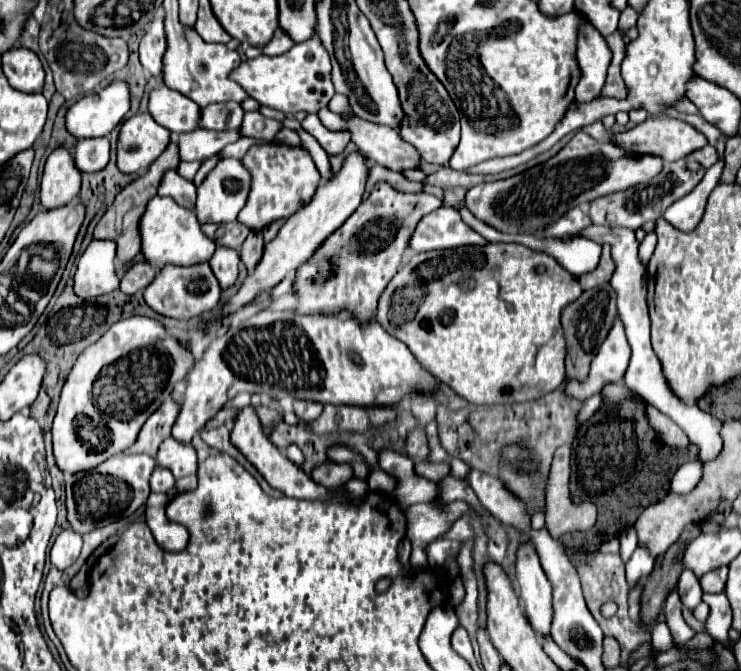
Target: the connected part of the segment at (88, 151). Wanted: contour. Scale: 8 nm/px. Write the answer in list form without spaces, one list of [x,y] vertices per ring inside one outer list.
[[[106,137],[96,141],[78,141],[74,149],[74,163],[82,173],[98,173],[108,165],[108,155],[110,143]]]

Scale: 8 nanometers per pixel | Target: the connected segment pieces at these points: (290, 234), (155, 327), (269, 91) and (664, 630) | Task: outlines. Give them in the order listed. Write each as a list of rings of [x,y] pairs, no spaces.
[[[352,153],[344,159],[342,171],[336,173],[328,183],[320,185],[320,189],[316,191],[316,197],[312,199],[312,203],[308,203],[304,209],[296,211],[278,231],[278,235],[264,245],[264,255],[258,261],[256,269],[252,273],[248,273],[248,277],[244,279],[242,287],[238,289],[238,293],[214,315],[214,317],[202,317],[198,323],[200,331],[206,331],[212,323],[236,313],[238,309],[242,309],[244,305],[252,303],[260,293],[274,289],[290,271],[296,271],[302,263],[306,263],[316,249],[356,211],[356,207],[362,201],[362,193],[364,193],[364,185],[366,185],[366,177],[368,177],[368,167],[366,167],[366,157],[360,153]]]
[[[130,317],[112,325],[94,345],[84,349],[62,387],[52,425],[54,457],[58,467],[64,473],[94,469],[108,457],[128,449],[132,441],[136,441],[136,433],[142,429],[144,421],[150,417],[150,413],[136,413],[132,421],[116,421],[116,417],[108,417],[108,413],[100,413],[100,409],[96,409],[92,389],[96,389],[96,377],[104,373],[104,365],[128,365],[128,377],[160,377],[160,401],[164,401],[164,397],[168,397],[168,389],[172,389],[188,373],[192,363],[192,353],[168,335],[166,329],[154,319]]]
[[[314,35],[312,39],[292,47],[288,53],[278,57],[260,55],[256,59],[242,61],[232,73],[230,79],[236,81],[252,99],[260,105],[278,109],[286,115],[294,115],[296,111],[318,113],[328,101],[334,97],[334,85],[330,79],[330,57],[326,49],[320,45],[320,39]]]
[[[656,625],[652,629],[652,651],[656,651],[656,655],[658,655],[658,653],[670,651],[672,647],[674,647],[674,639],[670,635],[668,625]]]

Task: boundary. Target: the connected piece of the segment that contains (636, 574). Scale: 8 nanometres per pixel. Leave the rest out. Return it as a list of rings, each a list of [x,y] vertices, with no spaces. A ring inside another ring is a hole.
[[[638,547],[634,551],[634,555],[628,559],[626,563],[626,577],[628,577],[628,583],[634,587],[642,577],[648,577],[650,571],[654,567],[654,557],[650,555],[650,551],[646,547]]]

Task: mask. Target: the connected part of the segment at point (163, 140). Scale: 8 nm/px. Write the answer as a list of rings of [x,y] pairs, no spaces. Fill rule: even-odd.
[[[150,113],[126,119],[118,137],[118,165],[122,173],[144,173],[170,143],[170,131],[154,121]]]

